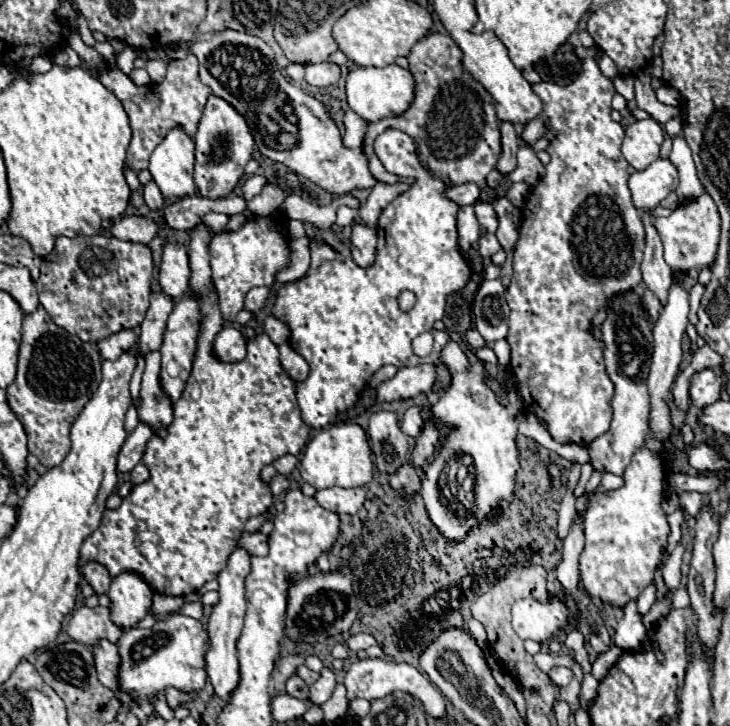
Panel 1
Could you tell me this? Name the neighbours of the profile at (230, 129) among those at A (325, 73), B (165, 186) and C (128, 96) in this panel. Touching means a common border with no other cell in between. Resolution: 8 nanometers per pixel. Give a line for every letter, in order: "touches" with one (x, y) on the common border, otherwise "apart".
A: apart
B: touches (193, 167)
C: touches (201, 115)

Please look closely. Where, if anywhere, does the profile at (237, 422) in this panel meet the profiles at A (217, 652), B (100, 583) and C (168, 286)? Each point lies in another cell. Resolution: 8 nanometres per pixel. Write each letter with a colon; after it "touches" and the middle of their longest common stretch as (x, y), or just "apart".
A: touches (226, 564)
B: touches (98, 563)
C: touches (190, 268)

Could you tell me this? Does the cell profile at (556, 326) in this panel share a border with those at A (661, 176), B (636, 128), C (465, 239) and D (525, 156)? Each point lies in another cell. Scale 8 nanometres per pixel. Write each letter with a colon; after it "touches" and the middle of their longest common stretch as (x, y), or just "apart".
A: touches (631, 195)
B: touches (620, 146)
C: apart
D: touches (541, 177)

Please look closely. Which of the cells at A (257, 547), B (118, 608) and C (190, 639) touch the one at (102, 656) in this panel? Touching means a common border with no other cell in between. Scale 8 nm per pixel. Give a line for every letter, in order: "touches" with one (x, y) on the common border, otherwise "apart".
A: apart
B: apart
C: touches (119, 667)

